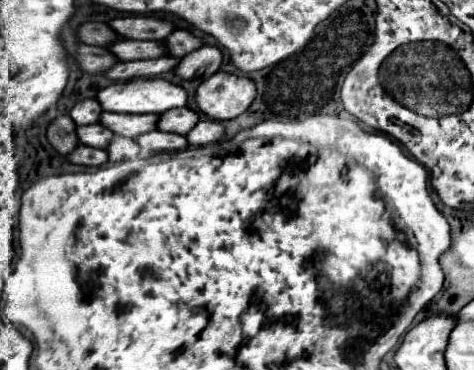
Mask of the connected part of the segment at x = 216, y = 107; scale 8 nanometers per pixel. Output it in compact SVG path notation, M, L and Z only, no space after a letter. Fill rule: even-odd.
M217 72L197 90L199 108L215 120L231 120L241 116L255 100L255 82L247 76Z

